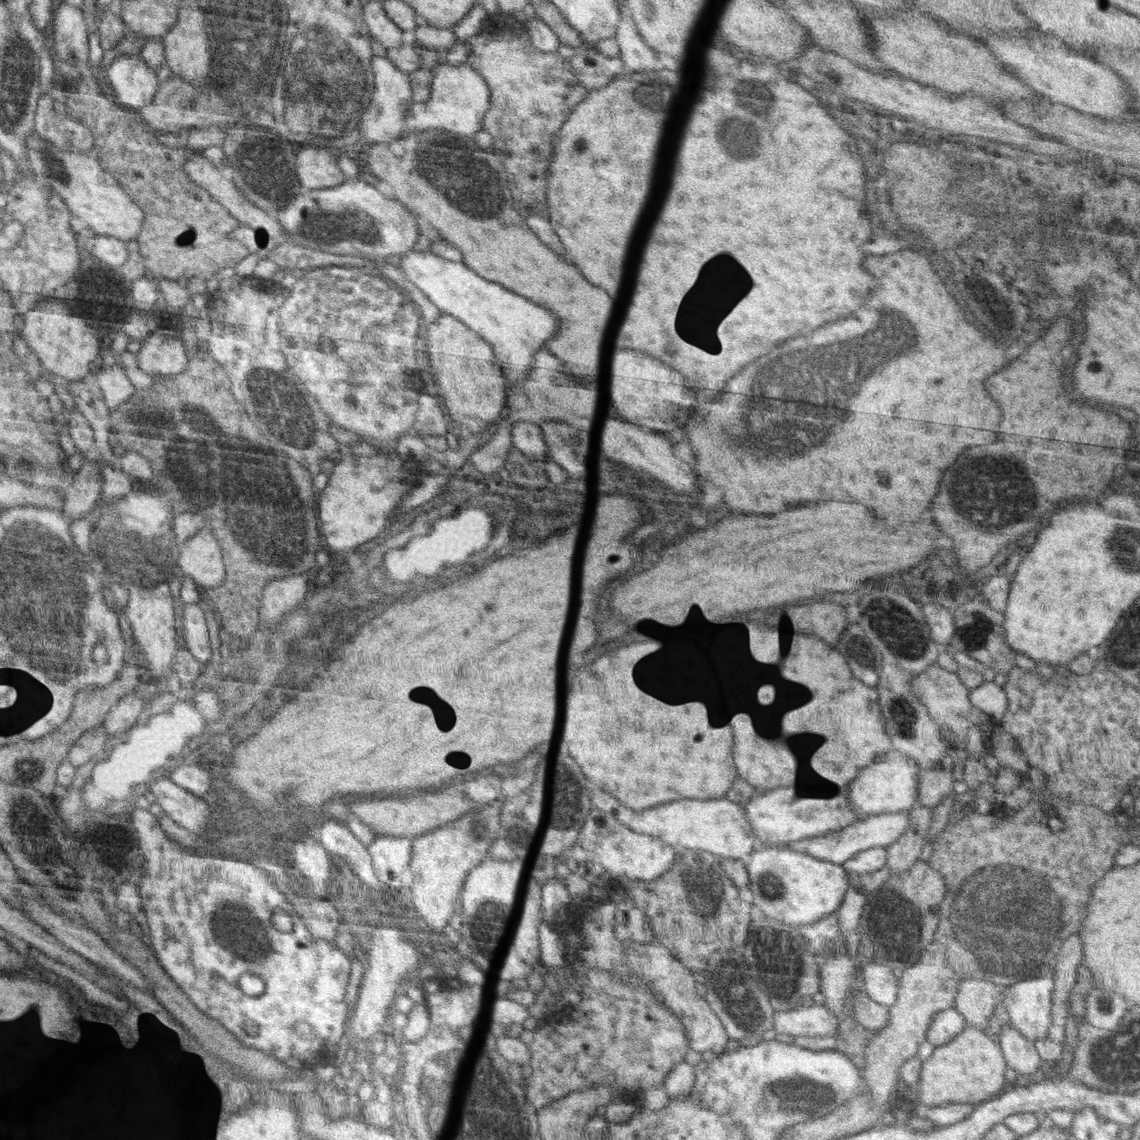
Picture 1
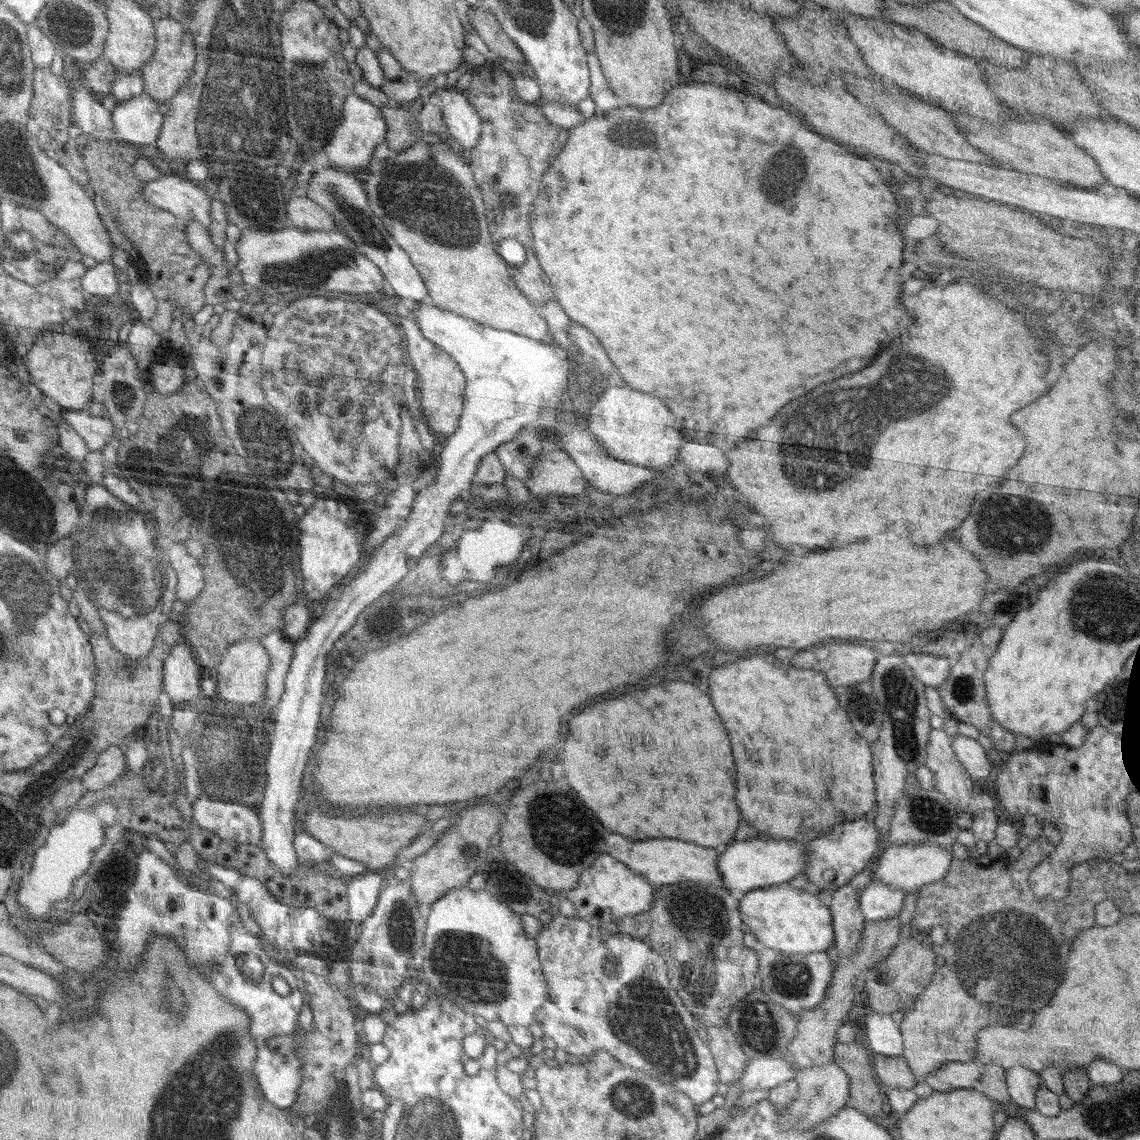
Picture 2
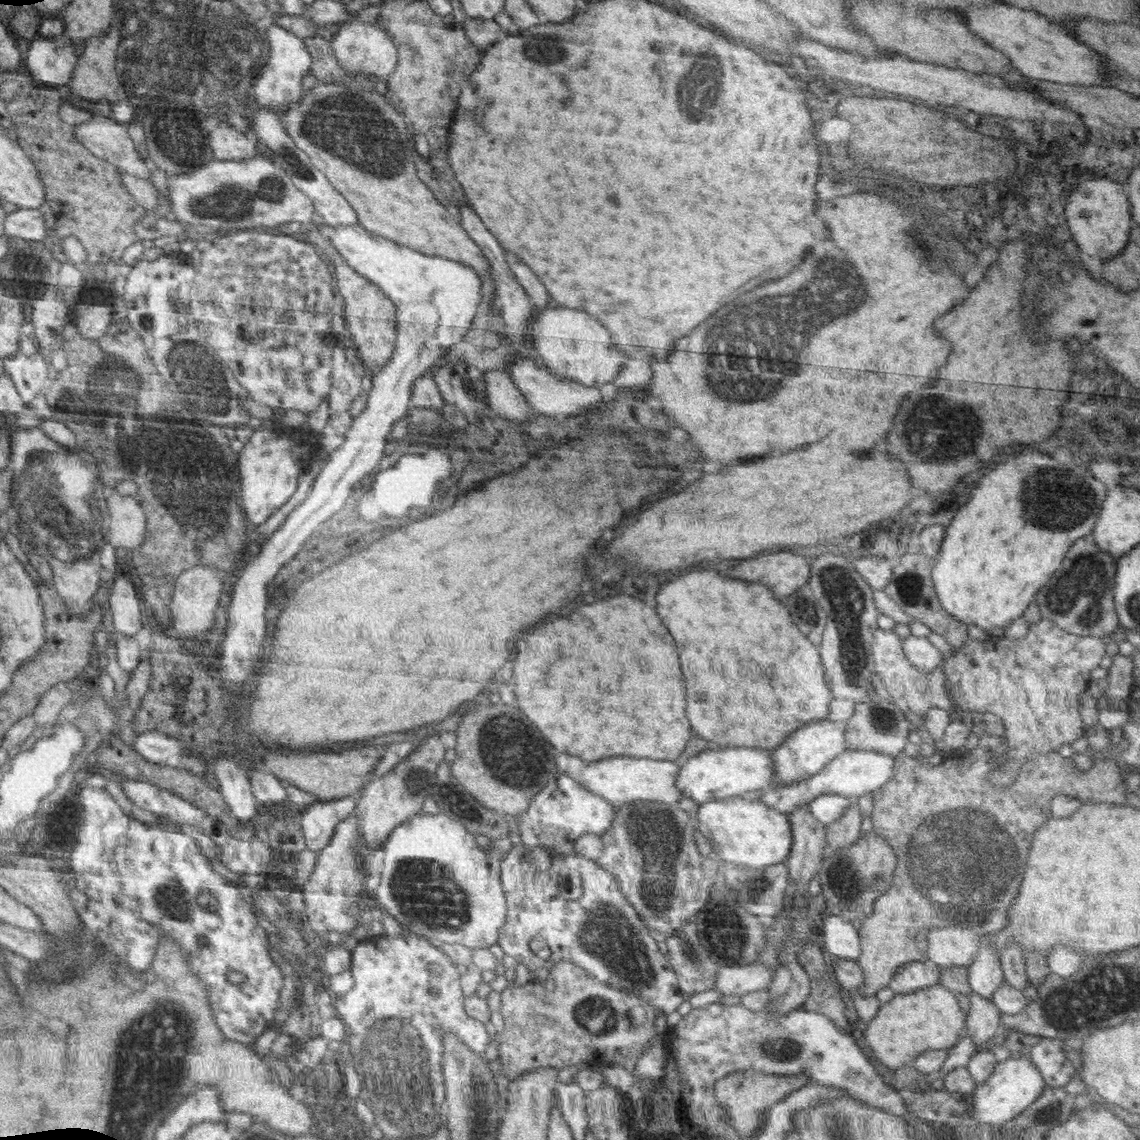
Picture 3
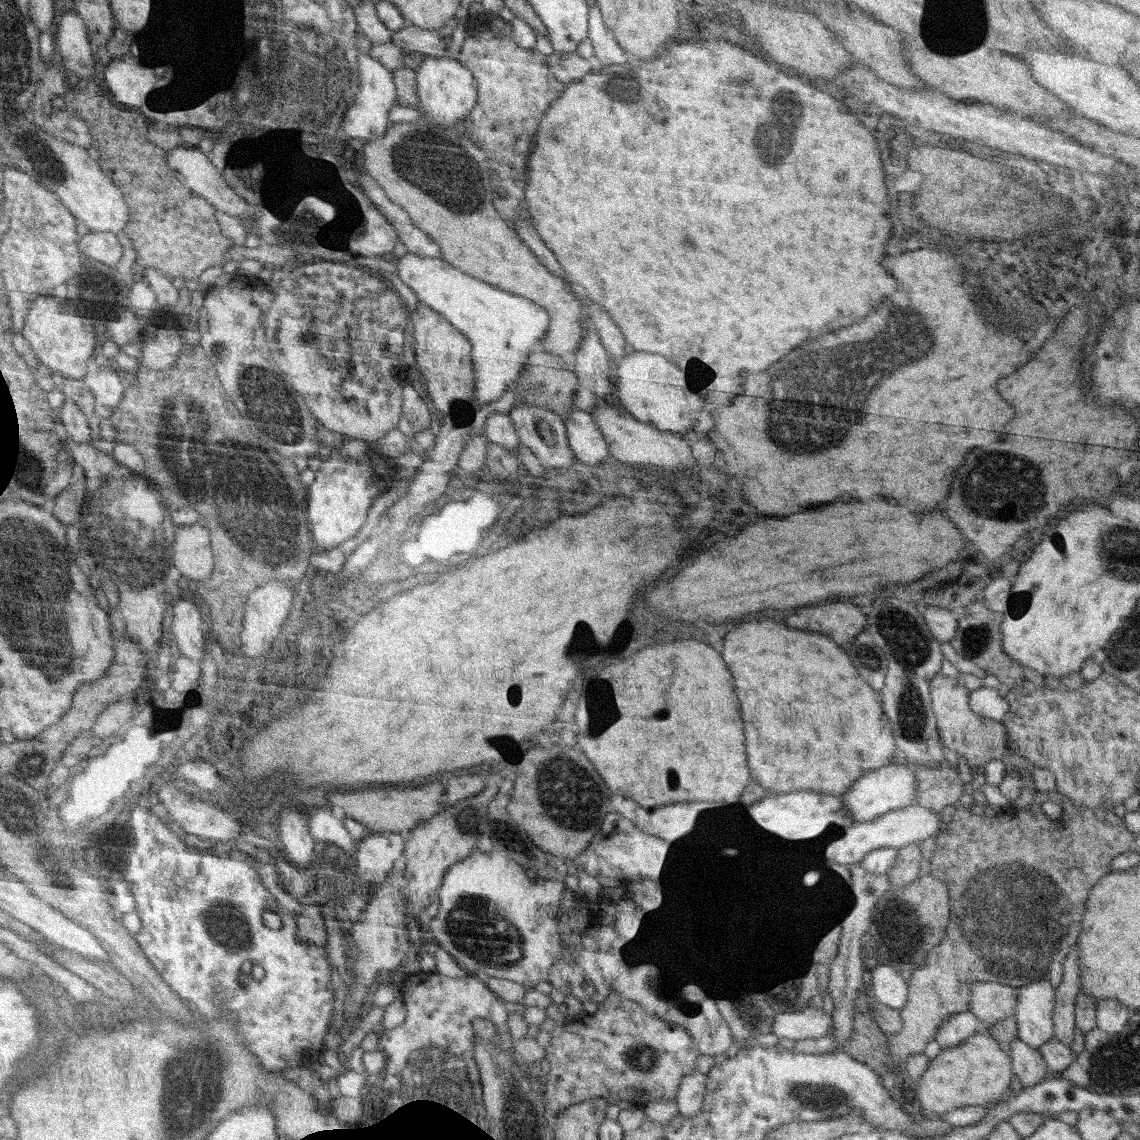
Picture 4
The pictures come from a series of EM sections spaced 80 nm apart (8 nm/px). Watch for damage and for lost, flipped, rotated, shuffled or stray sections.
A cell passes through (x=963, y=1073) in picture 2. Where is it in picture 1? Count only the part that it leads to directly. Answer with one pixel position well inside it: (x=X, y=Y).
(x=947, y=1023)

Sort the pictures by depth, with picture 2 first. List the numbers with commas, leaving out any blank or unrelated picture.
2, 3, 4, 1

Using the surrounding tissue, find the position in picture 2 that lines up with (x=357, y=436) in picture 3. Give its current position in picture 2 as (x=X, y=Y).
(x=421, y=508)

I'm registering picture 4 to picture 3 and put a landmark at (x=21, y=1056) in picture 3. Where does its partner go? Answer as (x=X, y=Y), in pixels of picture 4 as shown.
(x=67, y=1076)

